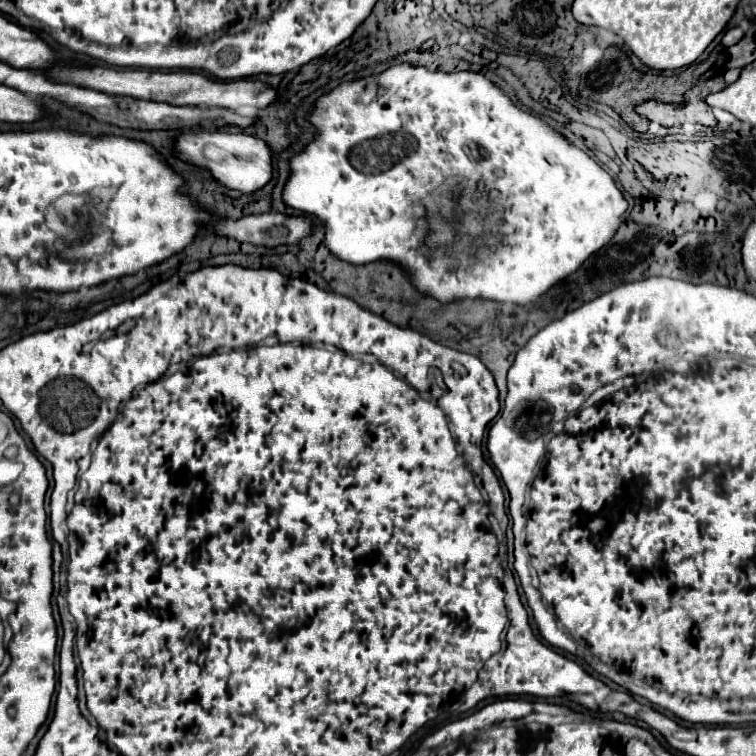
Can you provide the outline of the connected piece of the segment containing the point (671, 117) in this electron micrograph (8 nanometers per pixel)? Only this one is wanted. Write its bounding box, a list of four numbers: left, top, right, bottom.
[636,101,676,125]

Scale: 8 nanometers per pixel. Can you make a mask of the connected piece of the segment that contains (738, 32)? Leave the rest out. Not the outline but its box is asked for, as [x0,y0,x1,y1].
[722,27,744,47]

